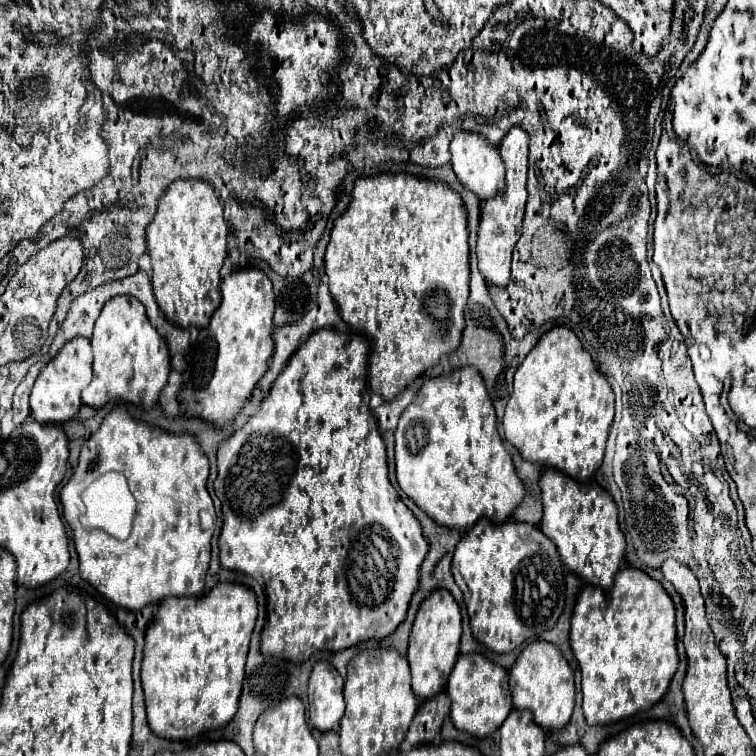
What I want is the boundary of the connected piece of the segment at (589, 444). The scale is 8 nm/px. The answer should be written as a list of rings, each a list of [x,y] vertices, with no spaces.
[[[558,326],[540,338],[540,342],[532,348],[532,352],[516,370],[514,392],[506,406],[502,426],[506,440],[514,444],[526,460],[562,470],[574,480],[586,480],[602,464],[612,420],[614,420],[614,392],[610,384],[598,372],[598,368],[592,362],[592,356],[582,348],[578,336],[572,330]]]

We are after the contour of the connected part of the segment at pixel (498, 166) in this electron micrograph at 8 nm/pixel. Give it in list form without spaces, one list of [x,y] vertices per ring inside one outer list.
[[[456,132],[452,142],[450,142],[450,154],[452,154],[452,170],[456,178],[466,186],[466,190],[474,192],[480,200],[492,198],[502,190],[504,186],[504,164],[498,154],[498,150],[488,144],[482,136],[472,134],[472,132]]]

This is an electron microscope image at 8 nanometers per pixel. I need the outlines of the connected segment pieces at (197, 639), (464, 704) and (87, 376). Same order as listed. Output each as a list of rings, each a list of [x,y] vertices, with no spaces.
[[[216,584],[204,596],[166,598],[146,630],[142,660],[142,688],[146,694],[148,724],[154,734],[168,740],[188,740],[204,730],[222,728],[236,714],[244,680],[244,664],[250,636],[256,624],[258,606],[250,588],[240,584]]]
[[[462,654],[448,678],[446,692],[450,694],[452,706],[450,706],[450,718],[454,726],[462,732],[468,732],[476,738],[490,736],[502,722],[506,720],[506,714],[512,710],[512,698],[506,696],[506,670],[482,654]]]
[[[74,338],[38,374],[34,388],[32,388],[32,396],[30,396],[32,418],[42,424],[64,424],[64,422],[72,420],[82,406],[80,392],[90,380],[92,380],[90,340],[88,338]]]

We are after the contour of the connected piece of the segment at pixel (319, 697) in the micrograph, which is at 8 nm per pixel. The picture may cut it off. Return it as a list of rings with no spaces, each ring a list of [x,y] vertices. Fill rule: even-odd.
[[[316,662],[308,682],[308,718],[316,730],[328,732],[344,716],[344,680],[330,662]]]

